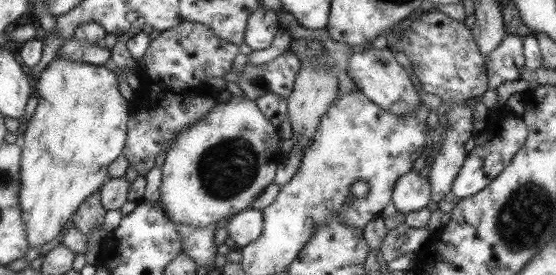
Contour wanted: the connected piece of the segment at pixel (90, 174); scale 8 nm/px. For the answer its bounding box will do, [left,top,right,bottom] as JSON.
[19,56,130,253]

